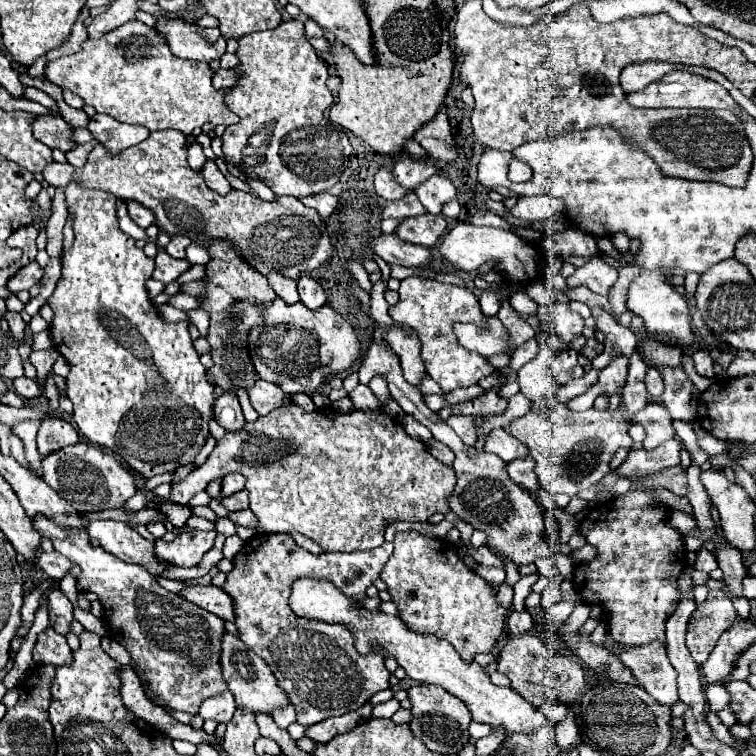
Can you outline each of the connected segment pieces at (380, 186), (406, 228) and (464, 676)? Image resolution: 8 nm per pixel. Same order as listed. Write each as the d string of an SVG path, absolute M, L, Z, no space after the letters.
M391 166L379 168L379 172L375 174L375 190L385 200L399 200L399 198L403 198L409 192L407 188L401 188L393 180L393 168Z
M423 214L423 216L415 216L415 218L405 218L401 222L401 226L397 228L397 236L401 240L419 244L419 246L435 246L437 240L443 236L447 228L445 216L441 214Z
M313 578L295 580L295 584L291 586L289 606L301 618L347 626L355 636L355 648L359 654L381 652L385 658L395 658L397 664L407 672L409 678L417 680L417 682L441 686L449 694L463 700L467 704L473 720L477 720L477 722L483 722L489 726L505 726L507 732L525 732L525 734L535 732L549 724L549 720L543 716L543 712L539 712L535 706L531 706L513 688L493 686L489 676L477 662L465 664L449 642L437 640L435 636L427 636L427 634L415 634L415 632L407 630L405 624L397 616L369 612L365 608L359 608L349 596L345 596L329 580L313 580Z

